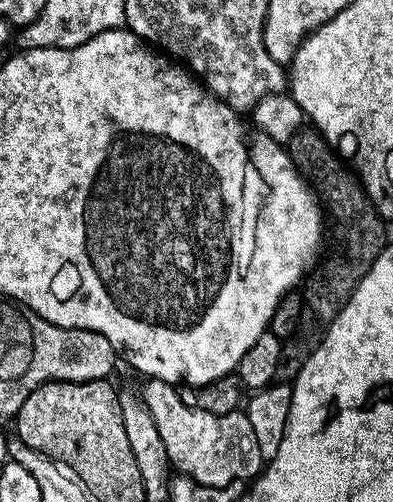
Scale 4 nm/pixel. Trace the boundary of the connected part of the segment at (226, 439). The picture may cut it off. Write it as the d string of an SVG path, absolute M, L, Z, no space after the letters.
M147 378L143 386L143 402L151 413L151 422L159 433L161 448L169 456L172 467L180 475L197 480L210 486L228 486L230 482L251 480L264 469L265 459L261 456L261 448L257 448L257 436L253 436L253 428L249 424L246 413L210 414L197 408L189 408L183 402L183 394L172 383L162 382L156 378Z

